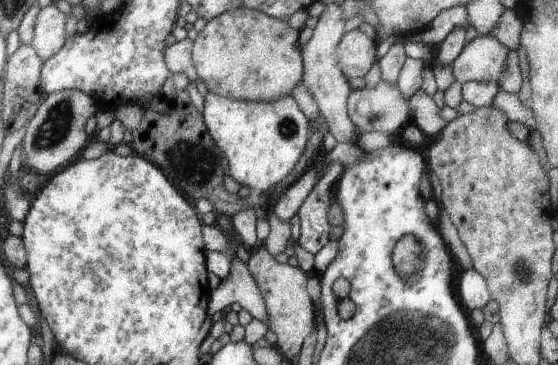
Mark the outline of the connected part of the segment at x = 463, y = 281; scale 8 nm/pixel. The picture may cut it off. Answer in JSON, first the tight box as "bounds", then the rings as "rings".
{"bounds":[458,267,491,310],"rings":[[[474,267],[466,269],[459,276],[458,292],[467,310],[483,309],[491,299],[487,280]]]}

